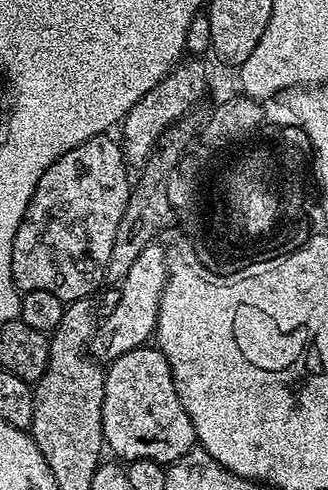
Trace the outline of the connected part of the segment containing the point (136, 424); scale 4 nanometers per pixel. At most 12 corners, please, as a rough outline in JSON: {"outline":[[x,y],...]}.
{"outline":[[160,350],[108,365],[101,431],[118,459],[172,464],[197,433]]}

